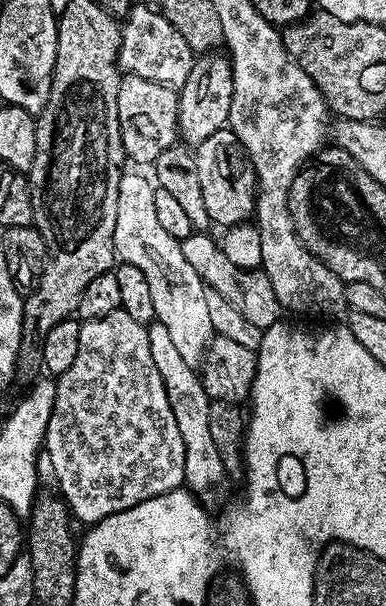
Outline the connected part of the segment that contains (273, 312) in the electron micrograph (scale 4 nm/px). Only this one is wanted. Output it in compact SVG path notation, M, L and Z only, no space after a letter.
M194 233L180 240L183 255L187 257L187 261L191 261L195 273L199 273L206 288L227 297L227 301L231 301L231 305L235 305L239 309L239 313L243 313L243 317L247 317L247 321L251 321L257 327L264 329L278 322L280 315L277 314L282 314L283 308L264 271L236 267L224 253L220 242L217 239L213 240L211 236L212 234L209 233Z

